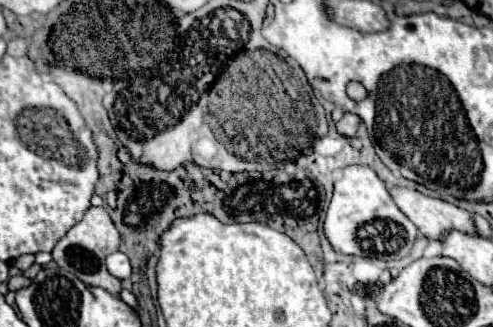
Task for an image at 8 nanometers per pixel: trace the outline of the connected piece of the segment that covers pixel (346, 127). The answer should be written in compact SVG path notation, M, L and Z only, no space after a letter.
M344 112L342 120L336 122L336 128L338 128L338 132L340 132L342 136L354 136L356 130L358 130L358 124L360 124L360 118L358 118L356 114Z

